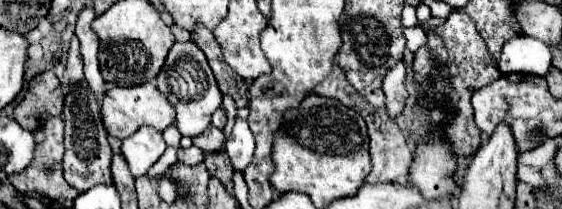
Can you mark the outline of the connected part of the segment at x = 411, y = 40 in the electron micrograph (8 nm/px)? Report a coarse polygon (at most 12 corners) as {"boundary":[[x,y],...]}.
{"boundary":[[418,26],[404,32],[406,46],[414,52],[418,50],[426,38],[420,36]]}

